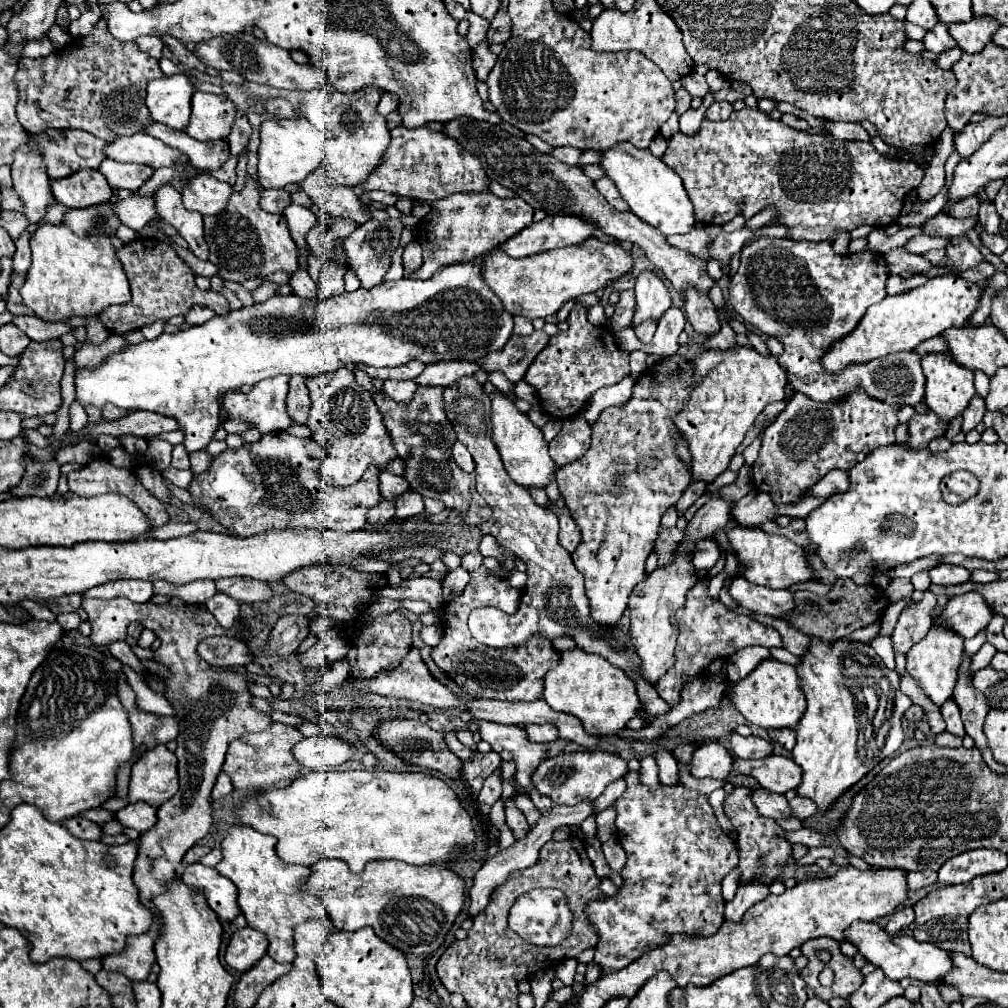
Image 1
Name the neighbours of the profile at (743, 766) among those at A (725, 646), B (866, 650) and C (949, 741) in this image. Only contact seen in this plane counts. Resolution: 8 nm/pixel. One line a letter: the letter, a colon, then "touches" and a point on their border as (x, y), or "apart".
A: apart
B: touches (802, 771)
C: apart

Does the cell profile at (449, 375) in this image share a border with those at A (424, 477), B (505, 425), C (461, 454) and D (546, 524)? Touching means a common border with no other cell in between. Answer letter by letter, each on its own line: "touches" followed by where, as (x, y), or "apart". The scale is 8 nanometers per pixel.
A: touches (431, 385)
B: apart
C: apart
D: touches (458, 379)

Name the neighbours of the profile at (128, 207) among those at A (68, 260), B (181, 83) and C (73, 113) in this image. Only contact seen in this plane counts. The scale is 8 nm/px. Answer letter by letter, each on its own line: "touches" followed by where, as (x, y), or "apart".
A: touches (117, 213)
B: apart
C: apart

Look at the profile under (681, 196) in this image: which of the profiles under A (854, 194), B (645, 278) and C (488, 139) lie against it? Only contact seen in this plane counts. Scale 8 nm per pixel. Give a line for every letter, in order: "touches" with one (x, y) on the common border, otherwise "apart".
A: touches (682, 185)
B: apart
C: touches (648, 223)

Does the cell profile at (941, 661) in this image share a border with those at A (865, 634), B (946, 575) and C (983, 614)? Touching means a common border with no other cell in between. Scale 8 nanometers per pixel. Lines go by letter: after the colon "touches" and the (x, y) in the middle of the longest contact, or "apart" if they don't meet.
A: apart
B: apart
C: touches (952, 629)

